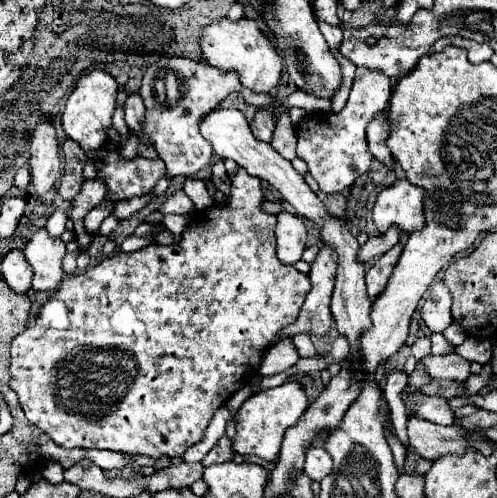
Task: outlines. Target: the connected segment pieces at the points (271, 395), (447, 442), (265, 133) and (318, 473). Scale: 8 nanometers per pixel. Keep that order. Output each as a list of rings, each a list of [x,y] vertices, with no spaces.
[[[288,380],[276,388],[254,392],[240,408],[238,422],[236,422],[236,438],[232,448],[236,454],[252,454],[260,456],[266,462],[274,462],[280,452],[280,442],[288,426],[298,422],[298,418],[308,408],[308,396],[304,386],[298,380]]]
[[[410,416],[406,450],[408,454],[436,460],[444,454],[462,454],[462,450],[466,450],[466,440],[462,430],[456,426],[440,426],[418,416]]]
[[[258,110],[254,120],[252,120],[252,124],[250,124],[250,130],[260,142],[270,142],[272,134],[274,134],[272,110]]]
[[[308,448],[306,452],[306,464],[304,464],[304,474],[308,474],[312,480],[322,480],[332,472],[332,460],[330,454],[324,448]]]

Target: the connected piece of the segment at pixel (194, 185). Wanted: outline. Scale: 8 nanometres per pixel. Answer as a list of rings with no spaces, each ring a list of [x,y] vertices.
[[[192,178],[186,180],[184,192],[190,196],[190,200],[196,204],[198,210],[206,210],[206,208],[214,206],[214,200],[212,200],[212,196],[202,180],[192,180]]]

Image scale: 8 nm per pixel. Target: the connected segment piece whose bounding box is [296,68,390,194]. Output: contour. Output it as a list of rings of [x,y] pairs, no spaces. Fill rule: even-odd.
[[[358,68],[350,98],[340,113],[306,114],[296,126],[298,146],[296,154],[308,164],[312,178],[318,182],[322,192],[338,194],[348,190],[358,176],[366,174],[372,162],[372,156],[366,148],[366,124],[386,108],[390,98],[390,80],[386,76],[378,76],[378,72],[366,72],[366,68]]]

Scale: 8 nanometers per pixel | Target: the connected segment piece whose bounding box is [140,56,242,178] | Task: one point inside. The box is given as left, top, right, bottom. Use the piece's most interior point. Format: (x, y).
(172, 123)

